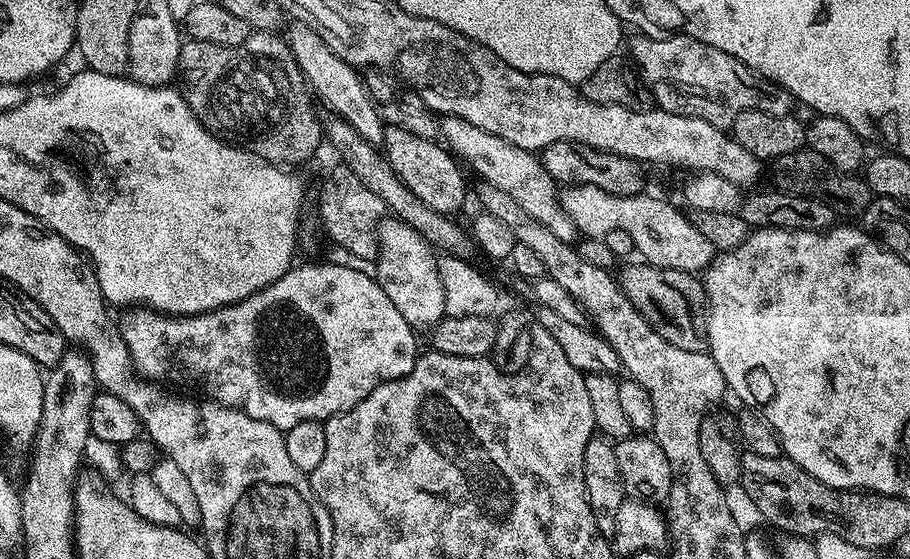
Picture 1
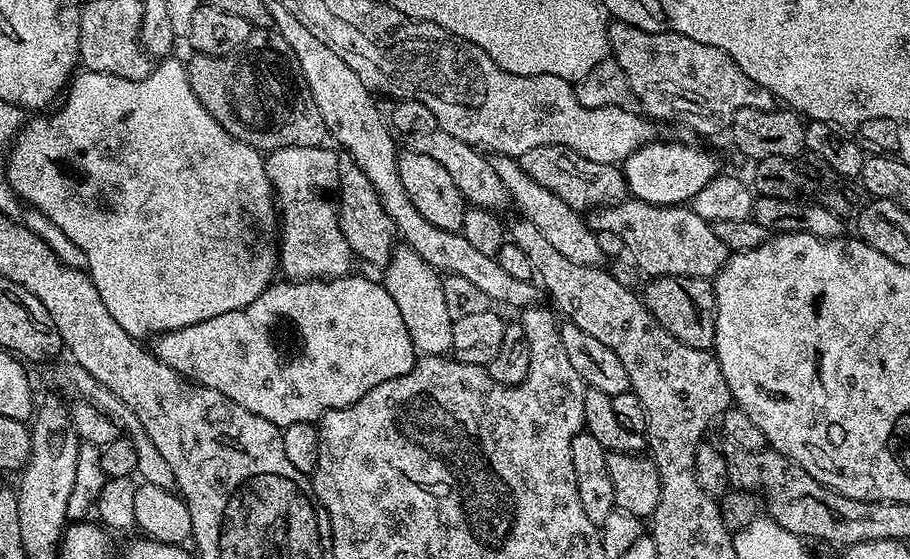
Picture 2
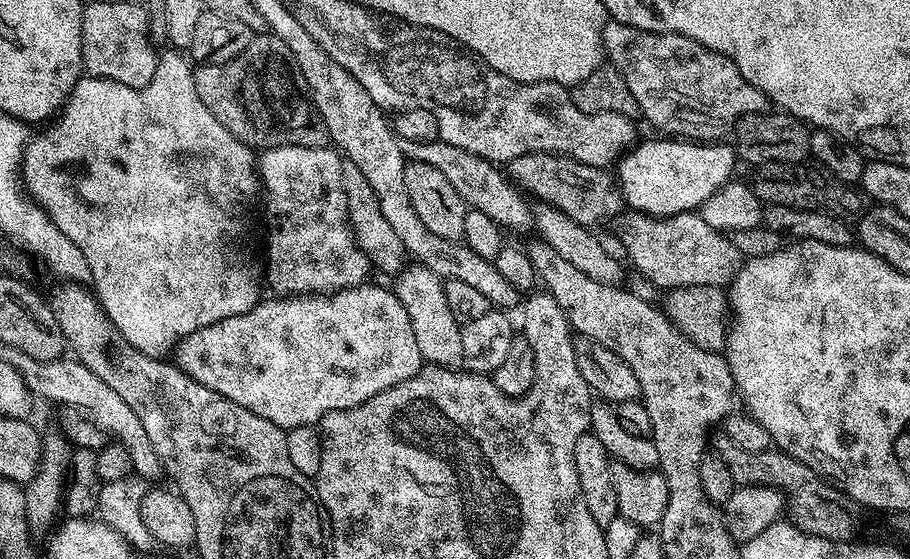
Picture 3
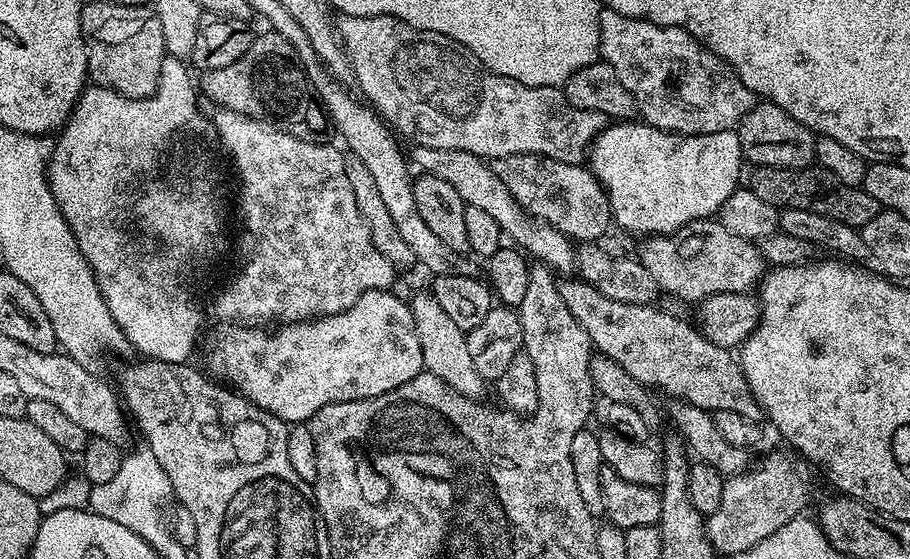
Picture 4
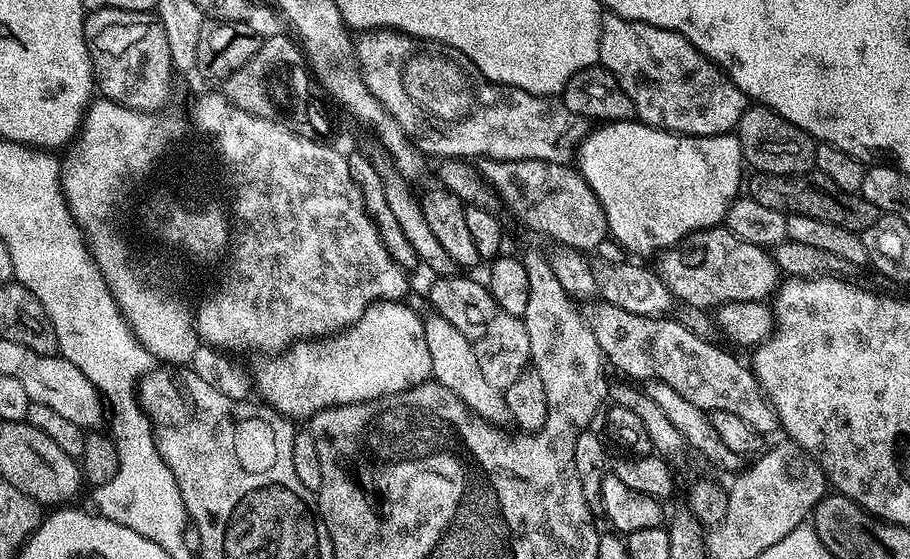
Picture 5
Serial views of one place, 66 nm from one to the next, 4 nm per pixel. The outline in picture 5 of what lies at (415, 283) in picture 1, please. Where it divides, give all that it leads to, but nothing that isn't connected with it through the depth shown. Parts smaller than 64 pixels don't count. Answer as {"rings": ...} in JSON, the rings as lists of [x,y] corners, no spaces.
{"rings":[[[432,314],[429,317],[424,320],[424,329],[426,347],[430,354],[432,380],[446,386],[450,394],[458,394],[458,398],[462,398],[464,405],[486,423],[493,426],[507,425],[510,421],[510,410],[506,410],[504,393],[501,389],[490,386],[490,382],[486,382],[482,369],[478,367],[473,341],[460,330],[454,330],[454,326],[450,326],[450,322],[446,322],[441,316]]]}

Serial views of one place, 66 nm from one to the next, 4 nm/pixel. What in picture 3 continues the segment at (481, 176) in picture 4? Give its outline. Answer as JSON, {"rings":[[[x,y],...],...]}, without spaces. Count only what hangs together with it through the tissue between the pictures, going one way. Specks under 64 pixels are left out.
{"rings":[[[398,114],[393,117],[392,127],[399,138],[400,150],[404,156],[409,161],[428,164],[437,169],[453,184],[454,190],[458,190],[458,194],[462,194],[462,198],[469,208],[482,210],[482,214],[487,214],[490,218],[494,218],[494,222],[498,222],[498,226],[509,233],[533,231],[534,208],[533,205],[527,204],[529,201],[526,199],[525,193],[517,188],[515,183],[493,161],[482,158],[478,154],[470,154],[470,150],[462,150],[458,146],[450,146],[444,140],[439,139],[436,118],[427,114]]]}

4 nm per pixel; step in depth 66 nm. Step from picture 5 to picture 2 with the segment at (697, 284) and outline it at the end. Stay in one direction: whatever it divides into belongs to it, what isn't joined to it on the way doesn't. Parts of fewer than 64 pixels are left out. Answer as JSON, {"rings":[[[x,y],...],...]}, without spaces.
{"rings":[[[629,198],[621,204],[597,208],[587,217],[589,228],[598,233],[610,230],[622,238],[625,249],[640,263],[645,277],[681,276],[682,278],[715,278],[724,268],[730,255],[728,247],[714,234],[707,220],[698,218],[688,206],[647,204]]]}

